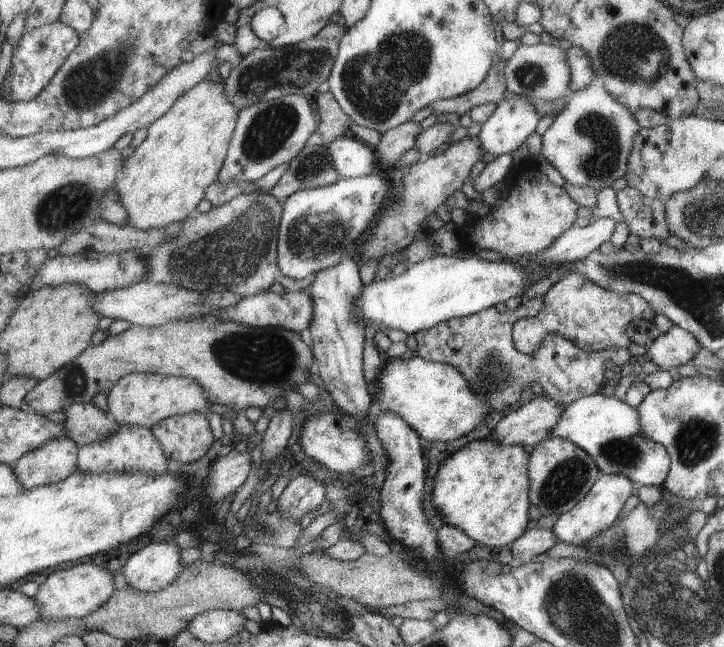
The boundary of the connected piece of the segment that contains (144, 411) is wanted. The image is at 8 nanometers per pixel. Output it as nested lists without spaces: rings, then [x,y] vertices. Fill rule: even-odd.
[[[130,373],[121,378],[107,392],[107,414],[119,425],[137,426],[151,430],[153,424],[172,415],[186,414],[192,411],[206,414],[211,402],[195,381],[175,376],[150,373]]]

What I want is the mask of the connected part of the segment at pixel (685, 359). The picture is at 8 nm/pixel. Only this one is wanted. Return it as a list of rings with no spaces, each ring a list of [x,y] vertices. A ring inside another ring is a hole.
[[[674,325],[647,345],[643,356],[645,361],[651,362],[658,369],[669,371],[690,364],[699,348],[698,342],[689,332]]]

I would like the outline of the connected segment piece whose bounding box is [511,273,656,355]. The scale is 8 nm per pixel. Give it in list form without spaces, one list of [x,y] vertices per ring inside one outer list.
[[[567,273],[544,293],[542,308],[537,315],[516,321],[511,336],[516,353],[525,355],[535,353],[547,334],[561,336],[583,352],[627,348],[631,344],[624,332],[627,324],[636,319],[652,321],[655,316],[648,302],[637,294],[615,293],[587,277]]]

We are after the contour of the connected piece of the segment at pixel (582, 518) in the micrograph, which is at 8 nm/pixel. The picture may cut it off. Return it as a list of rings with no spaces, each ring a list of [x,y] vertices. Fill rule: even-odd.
[[[603,473],[580,503],[566,511],[564,515],[555,517],[555,524],[551,530],[558,541],[583,546],[589,539],[595,539],[602,531],[608,530],[609,526],[621,516],[620,512],[625,501],[634,492],[635,485],[628,477],[616,473]]]

